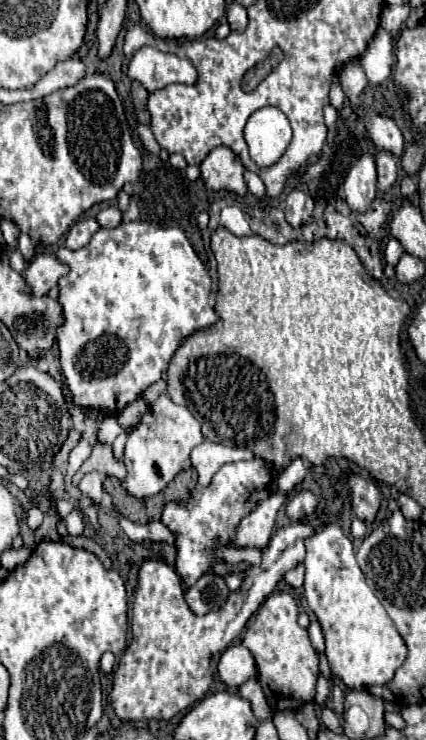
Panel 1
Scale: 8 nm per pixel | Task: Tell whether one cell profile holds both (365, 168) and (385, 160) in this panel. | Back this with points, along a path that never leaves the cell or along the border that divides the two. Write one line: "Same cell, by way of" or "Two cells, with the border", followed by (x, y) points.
Two cells, with the border (374, 153), (377, 170), (376, 188), (378, 189), (378, 193)

